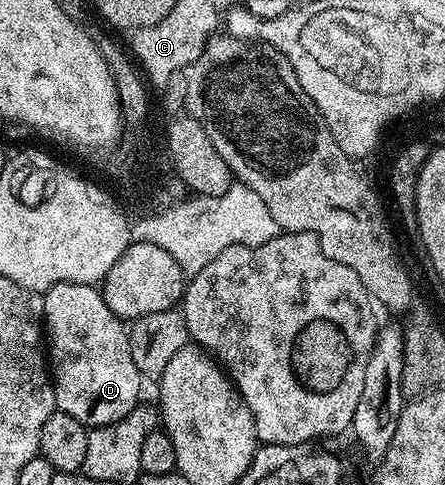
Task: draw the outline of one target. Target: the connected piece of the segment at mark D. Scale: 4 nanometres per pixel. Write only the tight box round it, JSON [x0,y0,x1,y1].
[43,283,141,429]

